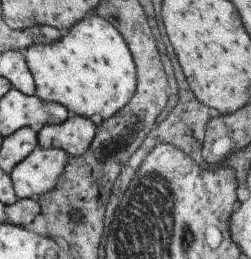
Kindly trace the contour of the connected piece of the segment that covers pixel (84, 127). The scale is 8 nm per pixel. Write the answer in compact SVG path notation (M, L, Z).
M74 114L62 124L44 125L38 132L38 145L64 149L69 157L83 156L97 135L96 129L90 118Z

